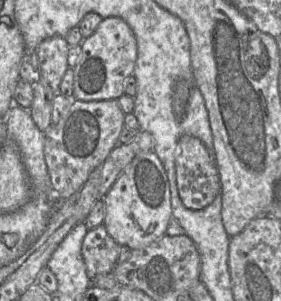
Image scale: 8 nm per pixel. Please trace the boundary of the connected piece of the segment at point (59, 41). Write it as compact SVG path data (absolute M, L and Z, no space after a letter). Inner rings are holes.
M53 36L43 40L35 50L40 64L41 81L55 94L59 93L63 76L69 68L69 48L65 37Z

